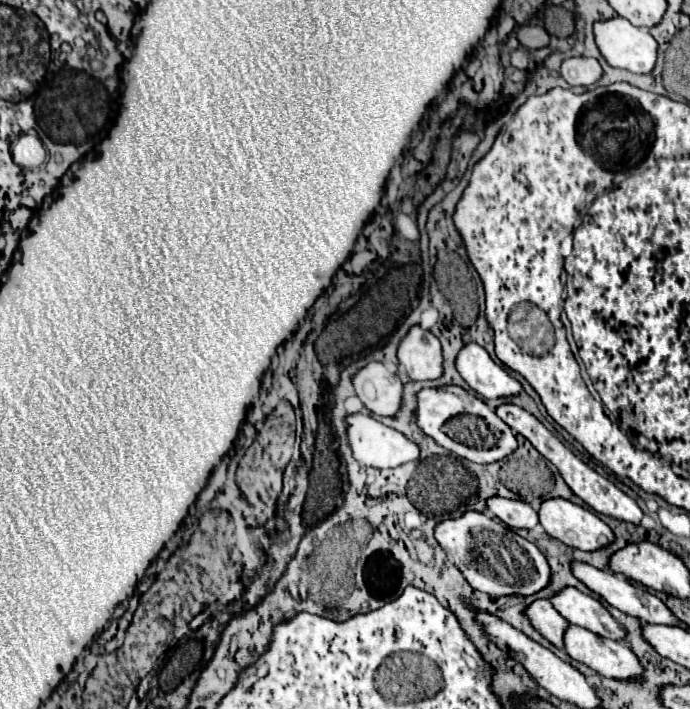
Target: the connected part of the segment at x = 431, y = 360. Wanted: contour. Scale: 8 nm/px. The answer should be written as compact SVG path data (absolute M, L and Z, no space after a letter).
M420 326L410 328L406 338L400 342L398 362L412 380L436 380L440 374L444 374L440 340Z

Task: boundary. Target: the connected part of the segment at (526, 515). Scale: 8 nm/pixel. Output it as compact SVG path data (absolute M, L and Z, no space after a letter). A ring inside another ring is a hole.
M490 498L488 512L498 516L510 528L526 528L532 530L538 524L538 512L532 504L524 500L506 500L506 498Z

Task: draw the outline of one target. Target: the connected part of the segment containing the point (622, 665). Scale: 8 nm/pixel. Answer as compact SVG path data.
M568 626L566 634L564 634L564 650L568 652L570 658L588 664L592 670L596 670L604 678L628 682L628 680L638 680L644 674L644 666L640 664L640 660L636 658L636 654L630 650L630 646L626 642L600 638L598 634L592 634L590 630L584 630L580 626Z

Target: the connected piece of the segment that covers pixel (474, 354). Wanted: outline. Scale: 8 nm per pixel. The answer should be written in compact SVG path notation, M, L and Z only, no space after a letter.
M474 342L462 348L456 358L456 368L468 386L482 398L508 398L522 392L522 384L514 380L506 368L498 366L490 354Z

